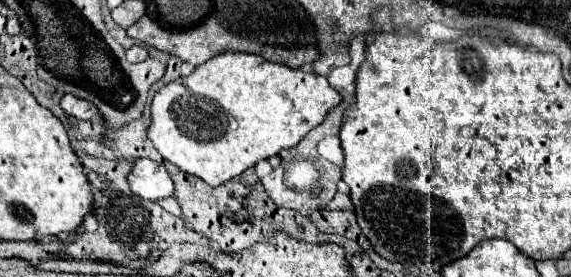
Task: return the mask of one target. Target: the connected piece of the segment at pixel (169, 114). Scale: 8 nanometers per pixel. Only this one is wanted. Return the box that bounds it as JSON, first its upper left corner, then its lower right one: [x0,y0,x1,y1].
[148,53,342,187]

